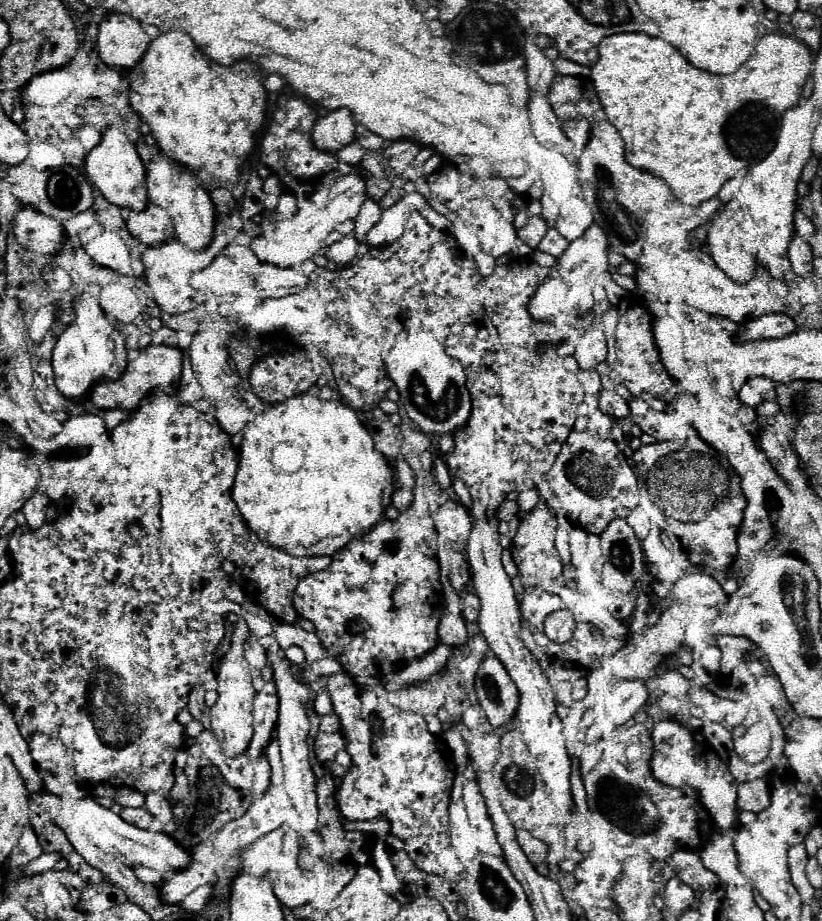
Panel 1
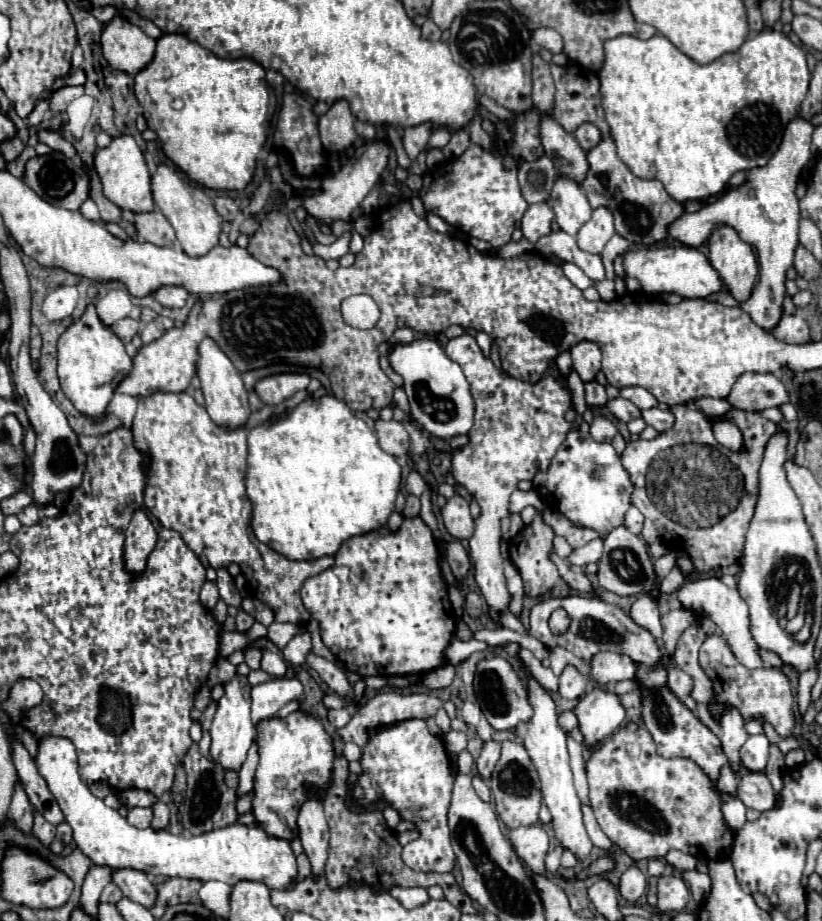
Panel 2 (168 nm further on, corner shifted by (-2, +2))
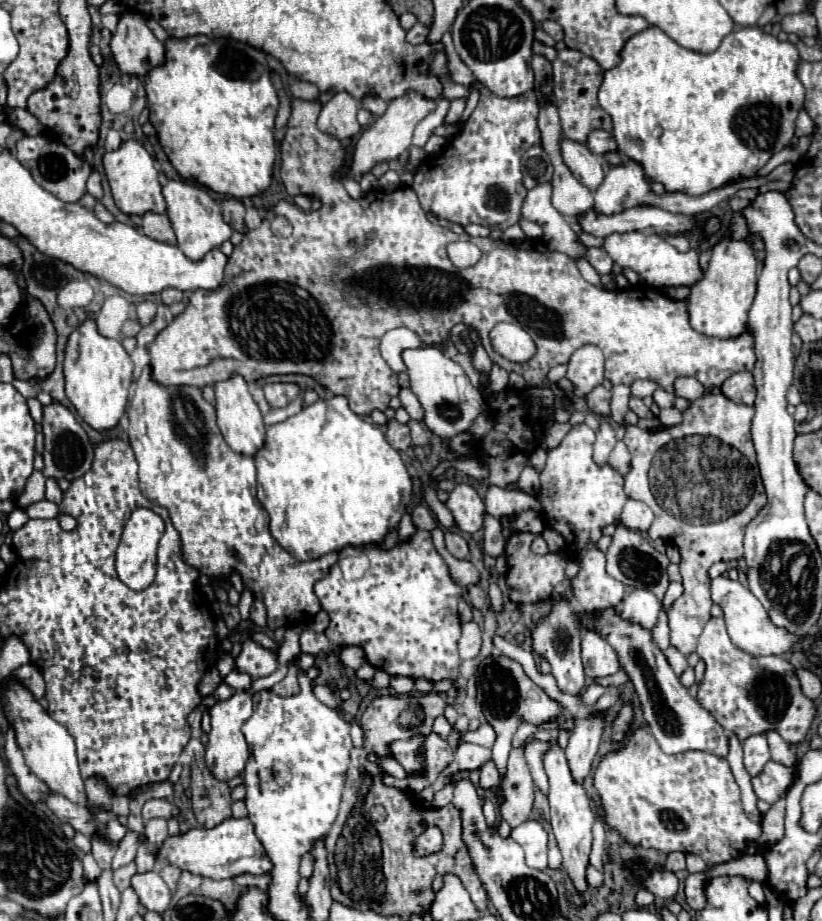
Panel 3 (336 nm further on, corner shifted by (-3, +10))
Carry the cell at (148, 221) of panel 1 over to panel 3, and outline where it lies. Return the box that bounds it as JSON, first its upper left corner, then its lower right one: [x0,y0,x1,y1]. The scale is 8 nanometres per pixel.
[142,212,176,244]

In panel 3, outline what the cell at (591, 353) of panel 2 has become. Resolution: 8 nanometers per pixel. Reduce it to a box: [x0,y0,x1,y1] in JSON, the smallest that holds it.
[566,344,604,398]

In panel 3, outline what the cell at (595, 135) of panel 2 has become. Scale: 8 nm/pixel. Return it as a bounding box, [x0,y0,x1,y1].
[586,130,616,156]

